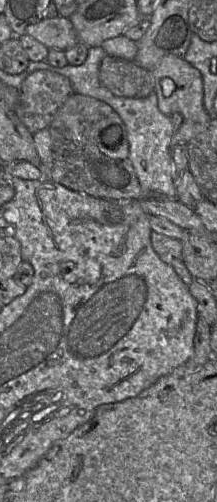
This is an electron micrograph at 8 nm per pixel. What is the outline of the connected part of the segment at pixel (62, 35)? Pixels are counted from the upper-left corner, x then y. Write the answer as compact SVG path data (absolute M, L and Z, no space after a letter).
M43 18L35 24L26 27L27 34L48 49L66 51L77 43L77 34L69 18Z

